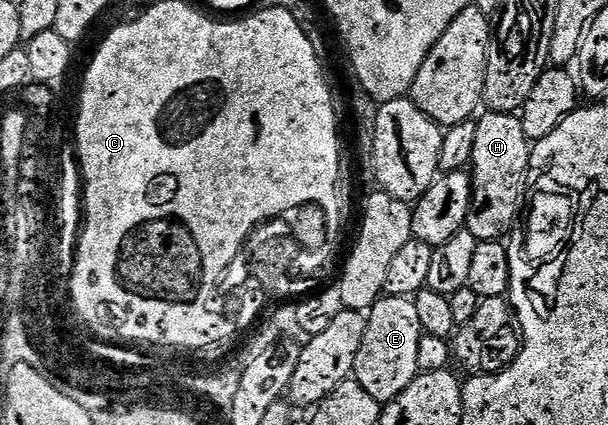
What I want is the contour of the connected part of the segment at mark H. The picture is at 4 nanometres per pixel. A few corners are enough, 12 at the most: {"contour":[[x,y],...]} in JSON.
{"contour":[[486,111],[471,161],[477,241],[508,237],[527,203],[520,115]]}

